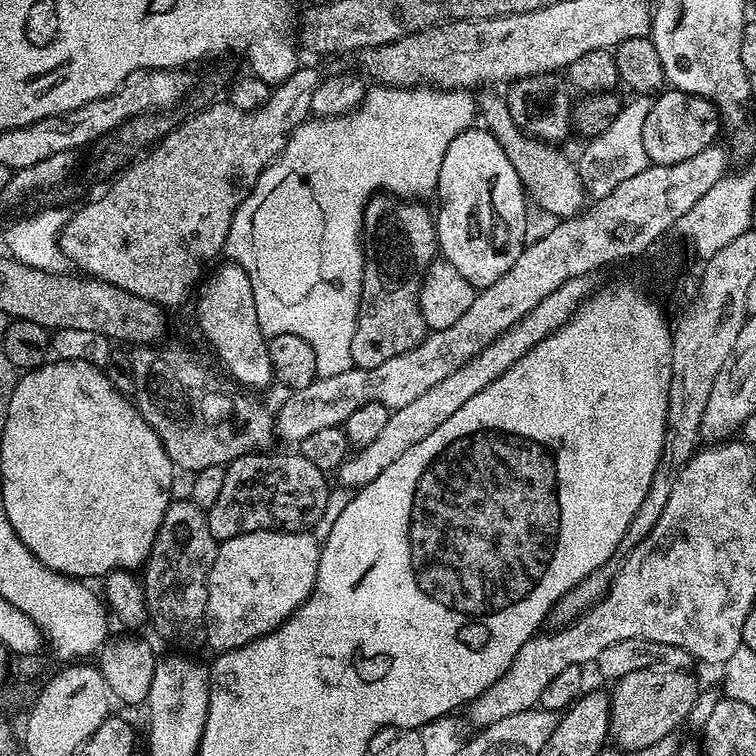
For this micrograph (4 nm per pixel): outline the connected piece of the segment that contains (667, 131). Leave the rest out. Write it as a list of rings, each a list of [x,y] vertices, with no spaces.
[[[664,90],[653,99],[650,112],[646,114],[646,120],[642,127],[642,147],[646,150],[649,161],[652,164],[674,164],[691,158],[699,151],[715,145],[718,138],[716,135],[722,132],[720,109],[711,104],[706,98],[695,96],[692,93],[675,90]]]

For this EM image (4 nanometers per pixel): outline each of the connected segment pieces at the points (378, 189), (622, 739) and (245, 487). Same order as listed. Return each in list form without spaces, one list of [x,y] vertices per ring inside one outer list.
[[[427,86],[414,88],[369,87],[364,100],[351,112],[331,118],[309,118],[303,124],[295,125],[292,133],[288,135],[286,146],[280,151],[280,157],[274,160],[272,165],[260,175],[254,190],[246,198],[246,202],[242,202],[242,206],[238,206],[234,218],[230,222],[223,255],[231,263],[246,270],[252,283],[254,306],[260,315],[260,328],[265,337],[271,338],[278,334],[298,334],[298,338],[306,338],[306,342],[310,342],[310,346],[314,350],[317,377],[342,374],[354,366],[350,354],[350,342],[354,338],[356,319],[360,313],[360,295],[362,294],[364,208],[373,196],[383,192],[397,198],[424,198],[420,196],[431,197],[435,193],[438,170],[442,170],[442,158],[446,154],[450,142],[454,142],[454,138],[458,138],[458,134],[462,134],[467,128],[473,127],[474,121],[477,119],[478,104],[474,96],[472,100],[472,96],[473,93],[468,90],[441,90]]]
[[[643,668],[634,670],[634,674],[626,674],[626,678],[615,681],[610,692],[610,724],[608,735],[611,743],[625,753],[645,750],[648,746],[662,742],[662,738],[673,735],[677,731],[676,727],[683,725],[688,719],[688,715],[698,702],[698,696],[702,689],[702,684],[692,677],[691,671],[670,670],[669,668]]]
[[[249,454],[239,456],[237,460],[224,468],[222,491],[214,506],[206,509],[210,534],[217,542],[238,538],[251,532],[306,532],[315,529],[315,524],[324,516],[328,508],[329,477],[318,466],[306,462],[299,454],[293,456],[264,456],[268,454]]]

